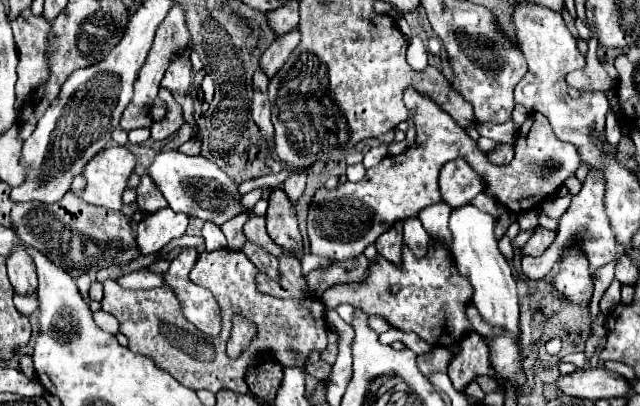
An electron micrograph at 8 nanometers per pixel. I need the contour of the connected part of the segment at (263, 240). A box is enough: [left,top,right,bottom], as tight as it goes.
[244,214,284,258]

